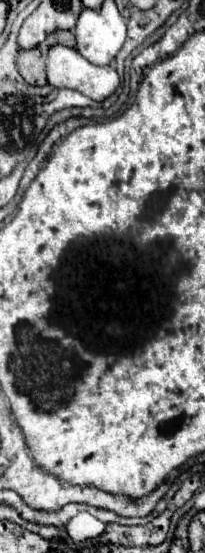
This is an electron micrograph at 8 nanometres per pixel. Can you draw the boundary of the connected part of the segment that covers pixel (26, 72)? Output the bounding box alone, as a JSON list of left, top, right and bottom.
[18,48,46,86]

